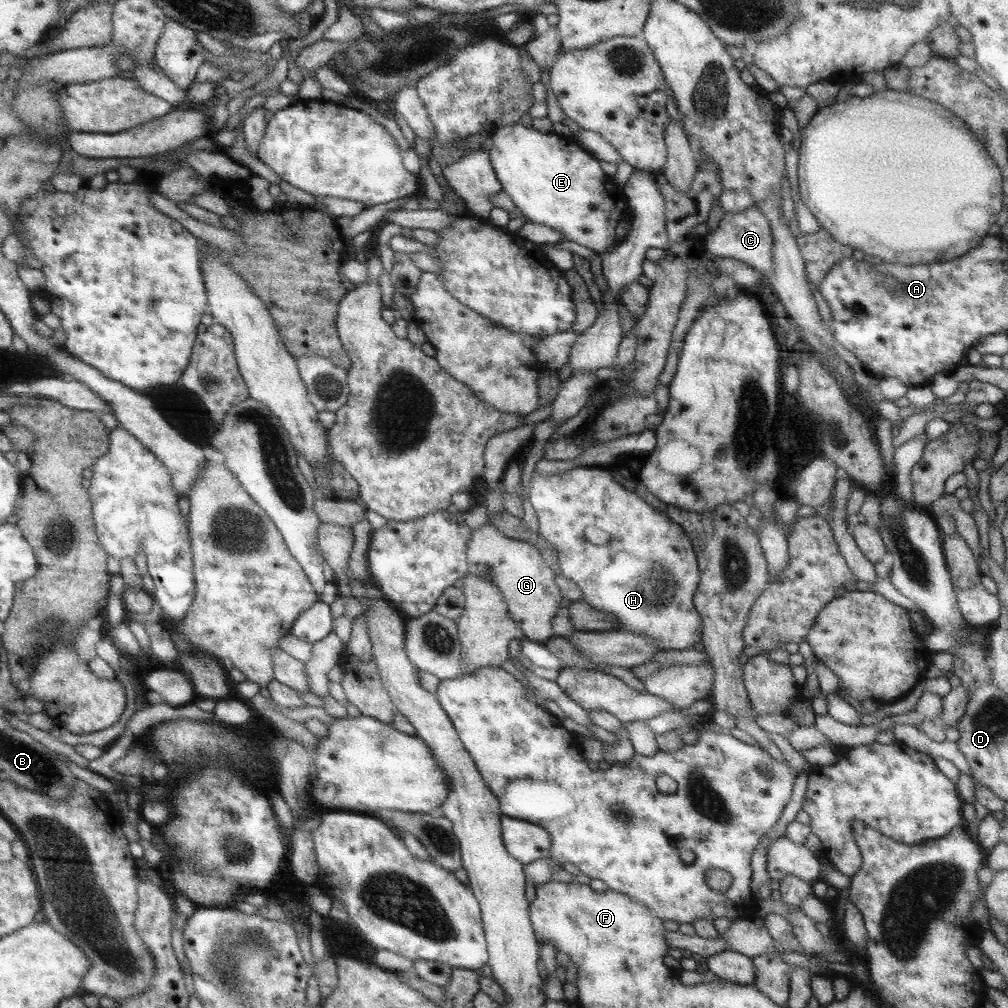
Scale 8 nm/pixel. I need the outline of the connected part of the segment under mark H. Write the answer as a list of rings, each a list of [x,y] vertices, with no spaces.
[[[586,466],[572,467],[559,474],[535,475],[529,481],[529,502],[537,514],[539,523],[538,534],[548,543],[551,543],[558,552],[561,575],[572,580],[580,591],[580,601],[596,608],[597,610],[608,612],[616,620],[616,628],[620,631],[638,632],[647,635],[652,643],[656,644],[658,650],[673,649],[683,650],[691,647],[695,642],[700,642],[701,638],[701,619],[693,606],[693,594],[697,589],[700,572],[694,550],[690,540],[685,535],[679,524],[673,523],[664,513],[657,512],[648,504],[645,504],[634,491],[628,492],[613,480],[611,472],[604,471],[602,467]]]

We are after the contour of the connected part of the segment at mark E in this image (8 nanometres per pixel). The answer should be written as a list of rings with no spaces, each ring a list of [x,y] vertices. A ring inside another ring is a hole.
[[[521,124],[499,126],[491,130],[491,148],[488,155],[494,175],[502,191],[512,200],[516,209],[526,221],[542,224],[561,234],[562,240],[576,242],[595,253],[605,253],[610,244],[615,244],[615,225],[623,210],[627,208],[621,188],[603,173],[599,161],[595,160],[573,136],[557,135],[554,132],[541,133],[525,128]]]

